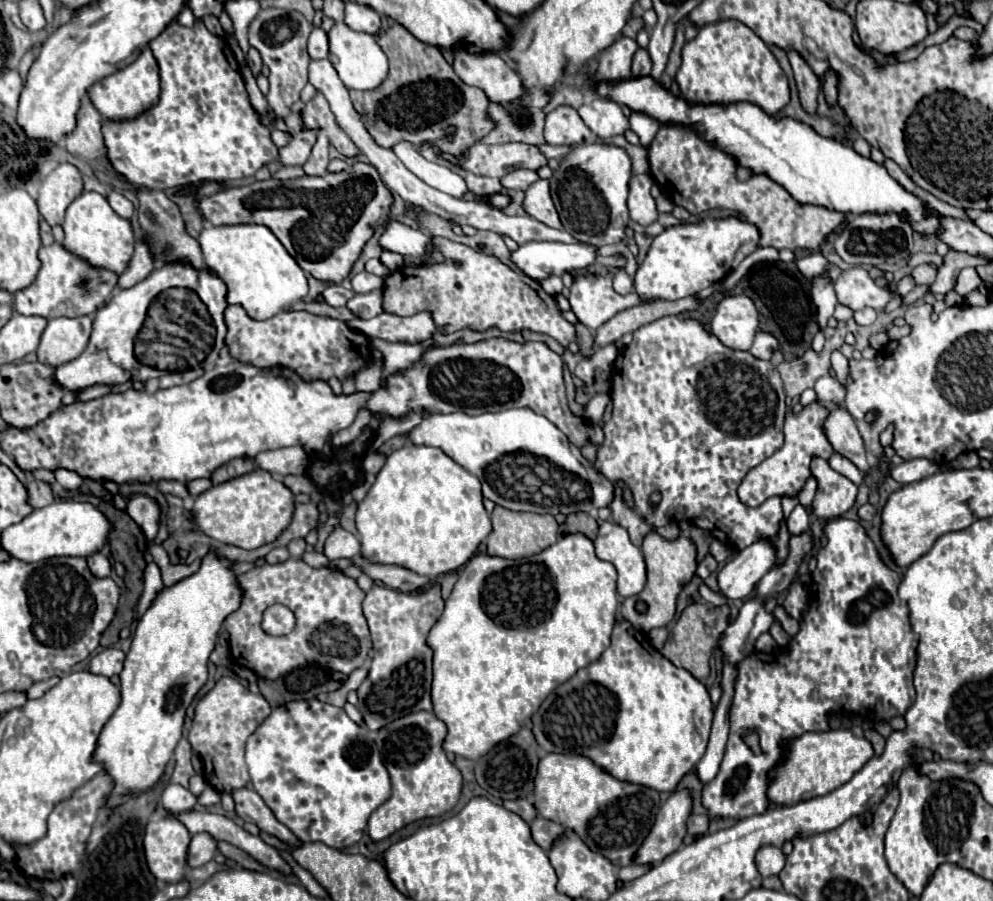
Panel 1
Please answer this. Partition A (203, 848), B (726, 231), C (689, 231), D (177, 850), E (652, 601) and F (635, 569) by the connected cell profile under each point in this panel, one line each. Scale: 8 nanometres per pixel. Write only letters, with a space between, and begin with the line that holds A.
A
B C
D
E
F

